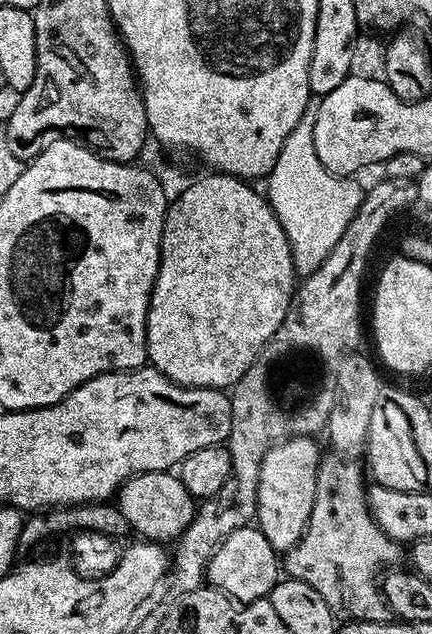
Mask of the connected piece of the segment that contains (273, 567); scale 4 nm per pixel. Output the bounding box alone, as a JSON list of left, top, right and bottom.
[206,526,280,604]

